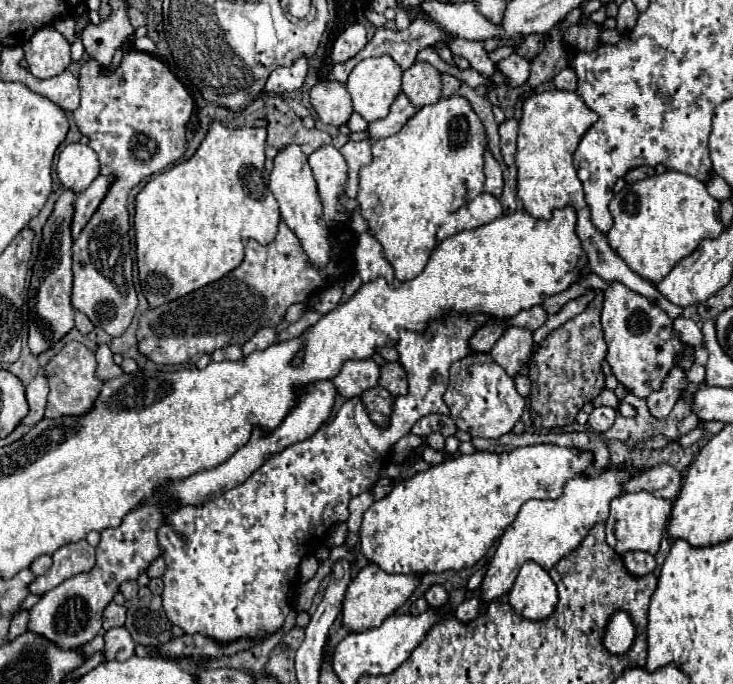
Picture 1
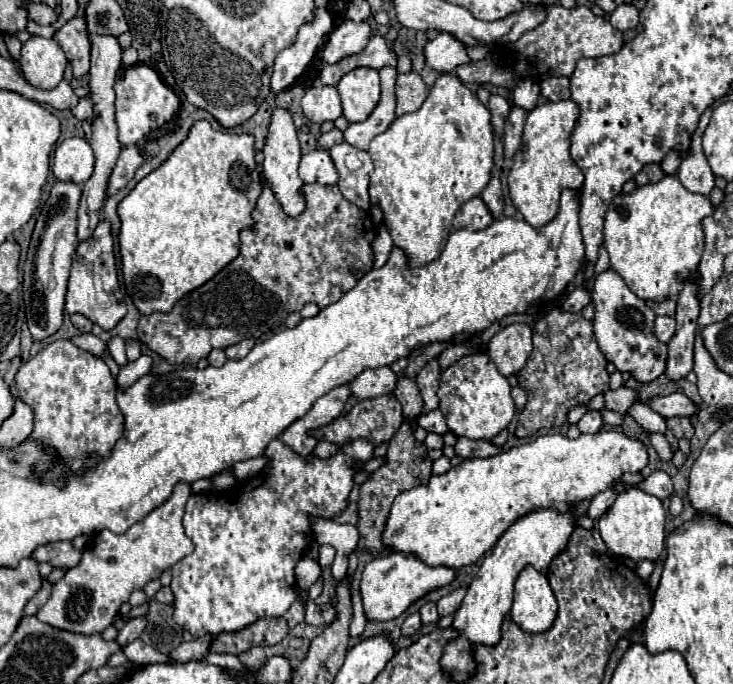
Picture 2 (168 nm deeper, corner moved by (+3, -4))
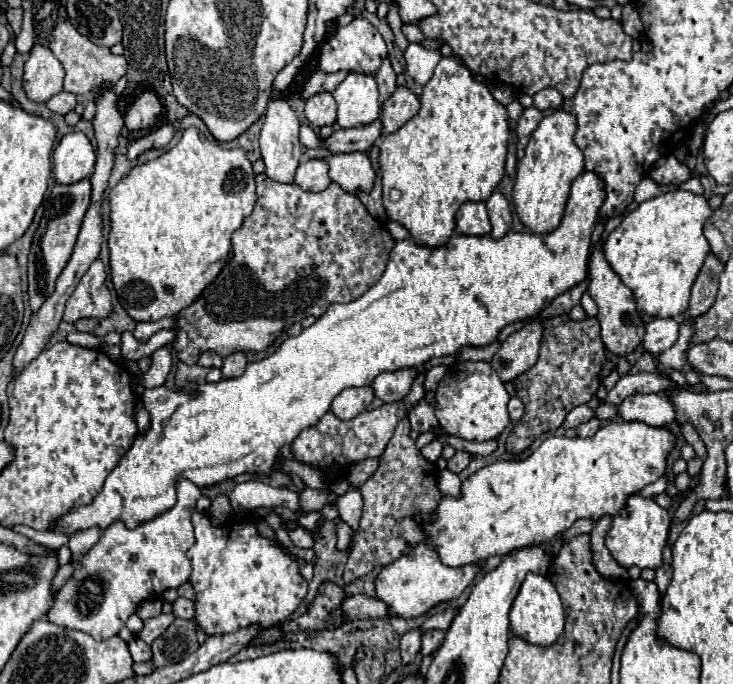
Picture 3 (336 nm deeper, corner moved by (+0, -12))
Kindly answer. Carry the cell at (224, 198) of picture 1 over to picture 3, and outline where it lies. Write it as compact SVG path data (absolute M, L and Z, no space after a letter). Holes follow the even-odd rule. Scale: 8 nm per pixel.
M186 128L180 142L170 148L168 152L164 152L162 156L148 160L140 166L134 166L108 194L110 200L110 234L108 234L108 248L110 248L110 276L112 276L112 284L114 290L118 294L120 304L124 306L124 310L128 312L128 316L136 322L158 322L166 316L174 316L180 310L184 310L186 306L190 306L200 294L202 290L220 274L222 266L226 264L226 260L230 258L230 236L240 228L242 220L246 216L252 214L254 204L256 204L256 186L254 186L254 172L252 172L252 164L246 158L246 152L242 148L236 150L224 150L222 146L218 146L216 142L206 140L196 128Z

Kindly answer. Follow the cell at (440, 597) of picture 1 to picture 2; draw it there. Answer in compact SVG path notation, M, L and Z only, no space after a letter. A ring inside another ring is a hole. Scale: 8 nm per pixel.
M435 602L423 604L421 610L419 610L419 614L421 614L423 624L431 624L431 622L437 622L439 620L439 612L437 612L437 604Z

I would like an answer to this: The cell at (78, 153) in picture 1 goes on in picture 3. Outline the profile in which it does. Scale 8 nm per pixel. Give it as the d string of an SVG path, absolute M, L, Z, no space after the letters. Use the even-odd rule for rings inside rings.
M82 132L66 134L54 148L54 178L60 184L74 184L92 176L96 152Z

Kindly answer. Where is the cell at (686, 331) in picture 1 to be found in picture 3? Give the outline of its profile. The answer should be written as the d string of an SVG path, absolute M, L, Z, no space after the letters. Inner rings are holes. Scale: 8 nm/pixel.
M654 318L646 324L642 346L652 354L666 352L678 338L678 322L672 318Z

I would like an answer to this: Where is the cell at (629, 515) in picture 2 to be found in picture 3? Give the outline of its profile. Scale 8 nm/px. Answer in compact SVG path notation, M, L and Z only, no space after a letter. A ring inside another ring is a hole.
M632 496L626 504L628 516L616 516L612 520L612 526L606 536L606 548L614 556L614 560L624 566L638 566L640 570L644 568L660 568L662 566L662 550L668 538L668 528L670 528L670 514L660 508L652 498L642 498L642 496Z

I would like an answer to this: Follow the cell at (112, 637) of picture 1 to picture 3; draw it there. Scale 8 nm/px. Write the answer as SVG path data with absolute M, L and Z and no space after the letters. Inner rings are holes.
M170 612L170 614L160 614L160 616L156 616L156 618L150 618L150 620L146 620L144 622L144 630L138 634L146 644L152 644L160 634L164 634L166 632L166 628L174 622L174 614Z

